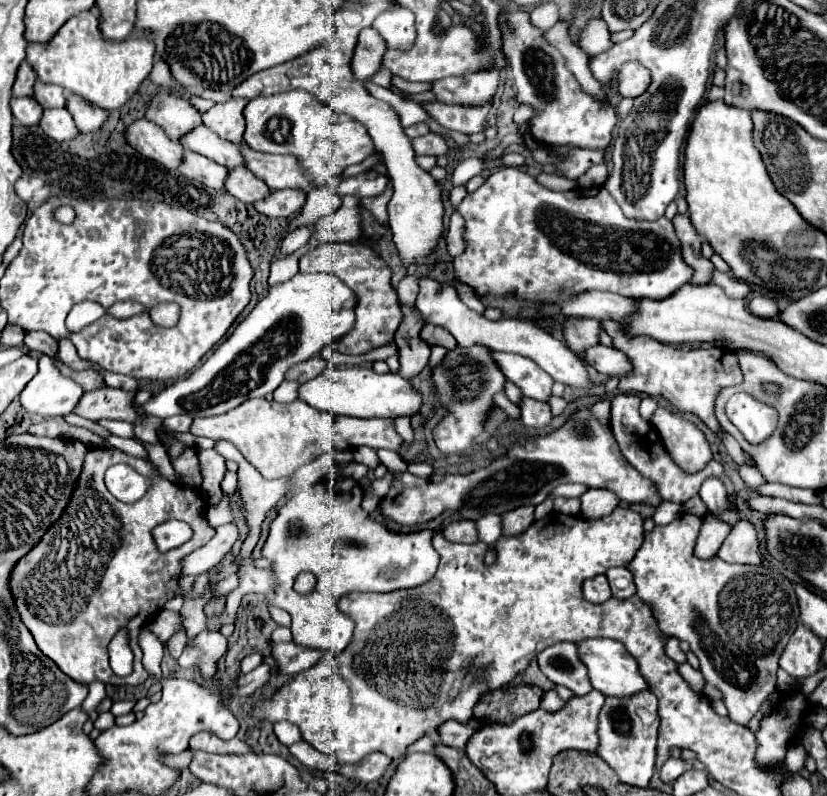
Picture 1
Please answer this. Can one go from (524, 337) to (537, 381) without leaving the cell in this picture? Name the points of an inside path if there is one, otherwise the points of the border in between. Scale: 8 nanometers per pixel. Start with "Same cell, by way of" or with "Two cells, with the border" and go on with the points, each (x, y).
Two cells, with the border (493, 351), (519, 354), (520, 356), (530, 358), (544, 372), (547, 372), (554, 381)

